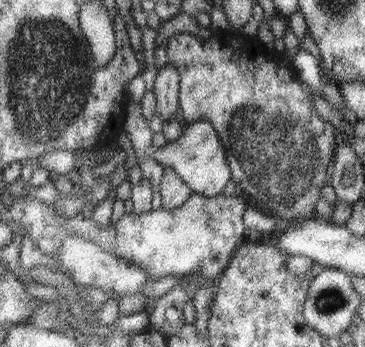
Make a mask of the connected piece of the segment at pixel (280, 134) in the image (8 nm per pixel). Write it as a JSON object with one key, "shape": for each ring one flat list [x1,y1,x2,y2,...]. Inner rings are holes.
{"shape":[[210,30,210,38,199,38,187,32,175,33,165,45,168,62,175,64,181,74,181,118,186,124,197,121,213,123,226,146,227,158,239,189,271,206,273,216,277,215,287,224,315,217,315,204,321,198,327,167,329,163,334,164,331,156,335,156,333,148,341,134,331,122,319,117,317,108,313,106,311,90,299,80,295,70,282,63,279,55,271,56,269,51,260,48,257,51,245,50,243,40,239,38,233,38,231,46,223,40,223,31],[259,57,262,57,263,66,259,70,249,70,255,68]]}

